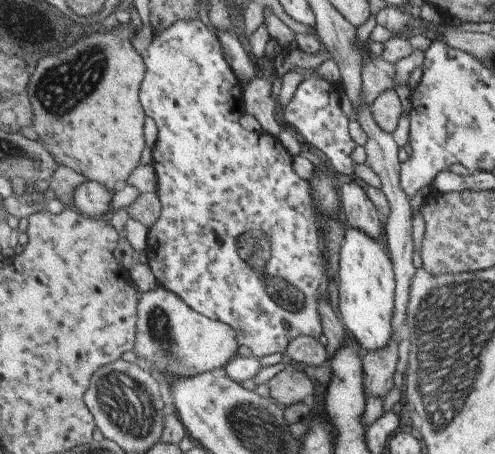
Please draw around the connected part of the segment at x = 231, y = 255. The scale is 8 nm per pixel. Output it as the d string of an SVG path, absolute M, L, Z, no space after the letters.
M197 19L197 21L179 21L175 22L175 25L171 25L167 31L163 33L156 33L153 37L153 41L149 47L142 52L143 59L146 60L147 75L145 81L143 81L142 91L140 94L143 99L142 104L146 109L146 115L152 117L157 121L159 127L159 137L157 138L157 145L153 149L153 164L157 171L157 177L159 177L158 195L163 205L163 215L157 223L147 231L147 249L144 251L144 256L148 256L148 265L156 278L157 283L160 286L167 287L167 291L173 291L176 295L179 295L183 301L187 301L189 307L194 308L195 311L202 312L203 315L210 316L211 319L223 321L239 331L239 345L249 347L253 350L253 353L258 358L265 357L265 355L271 355L271 353L282 353L285 355L290 343L297 339L299 336L307 335L311 337L321 337L324 334L322 314L319 311L319 297L327 299L331 302L331 294L329 293L329 283L331 283L331 277L327 275L327 259L325 259L325 237L323 237L323 221L321 221L321 211L317 207L317 203L314 200L314 191L311 187L310 180L301 179L295 169L293 169L293 156L285 149L285 145L279 142L276 136L269 132L259 133L258 131L249 131L241 125L241 119L245 113L247 107L247 99L244 96L244 83L239 82L239 75L234 72L232 65L229 65L227 58L225 57L225 50L223 49L221 40L203 23Z

